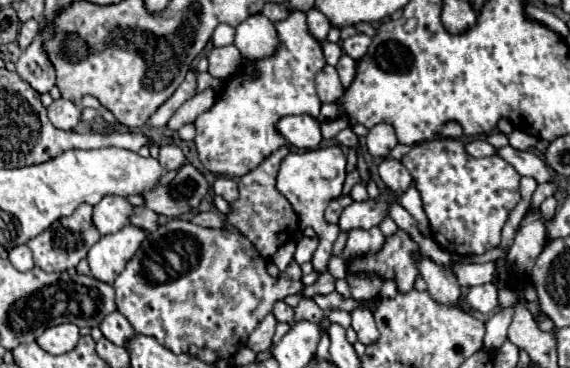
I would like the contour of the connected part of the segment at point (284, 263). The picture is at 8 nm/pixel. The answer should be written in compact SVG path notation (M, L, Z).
M290 241L282 245L278 251L272 256L272 261L276 264L279 272L282 273L287 268L288 264L293 260L293 255L296 250L296 242Z

